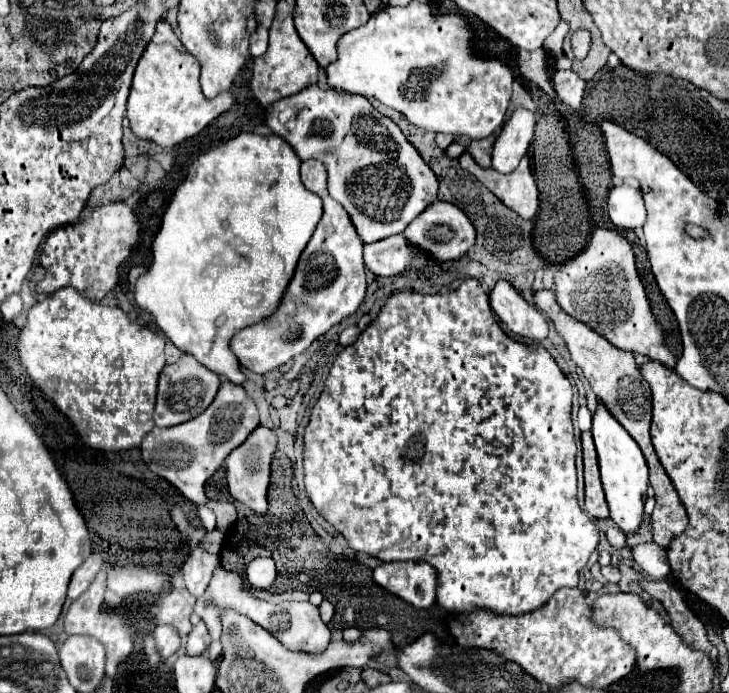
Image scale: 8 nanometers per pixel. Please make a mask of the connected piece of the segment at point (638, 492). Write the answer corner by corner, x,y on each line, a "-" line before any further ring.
598,403
594,421
592,421
592,435
598,451
598,463
600,463
600,477
602,487
606,493
606,503
610,509
610,519
628,535
636,533
644,519
644,495
648,489
648,465
644,461
644,455
640,447
632,441
632,437
622,429
622,425
604,409
602,403

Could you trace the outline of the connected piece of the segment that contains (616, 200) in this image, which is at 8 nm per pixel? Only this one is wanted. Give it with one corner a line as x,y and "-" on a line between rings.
614,185
608,197
608,213
616,227
638,229
646,221
646,207
640,189
630,185

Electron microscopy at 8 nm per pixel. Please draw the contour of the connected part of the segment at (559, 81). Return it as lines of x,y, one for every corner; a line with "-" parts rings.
566,69
566,71
556,71
556,73
554,73
552,85
554,85
558,97
560,97
566,105
570,105
570,107
576,109
576,111
580,109
586,81
582,81
572,69

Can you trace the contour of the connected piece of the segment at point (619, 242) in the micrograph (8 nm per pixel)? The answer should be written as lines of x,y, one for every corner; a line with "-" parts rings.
592,227
584,249
558,265
554,275
554,293
558,305
574,319
600,333
622,351
642,353
674,369
676,359
664,345
664,335
652,315
644,285
640,281
632,245
620,233
604,227

